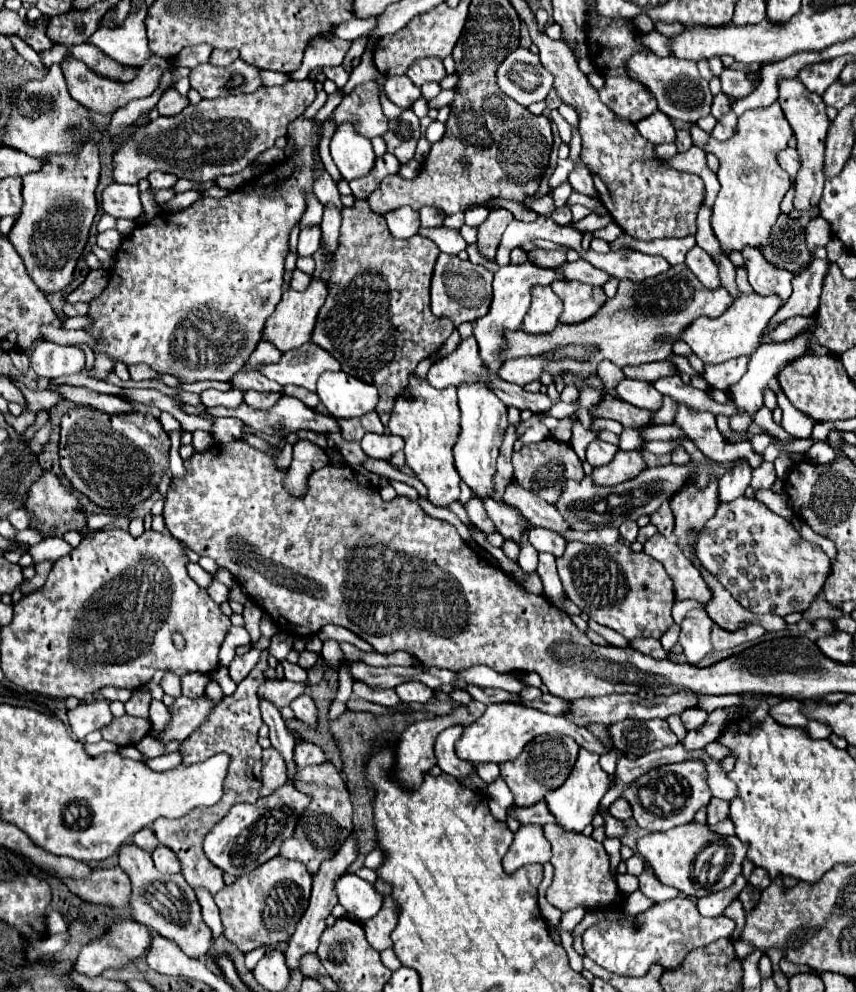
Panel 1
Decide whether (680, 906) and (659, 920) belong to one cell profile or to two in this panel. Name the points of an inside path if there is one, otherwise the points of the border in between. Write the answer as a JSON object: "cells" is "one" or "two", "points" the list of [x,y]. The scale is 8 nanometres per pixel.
{"cells":"one","points":[[676,914]]}

